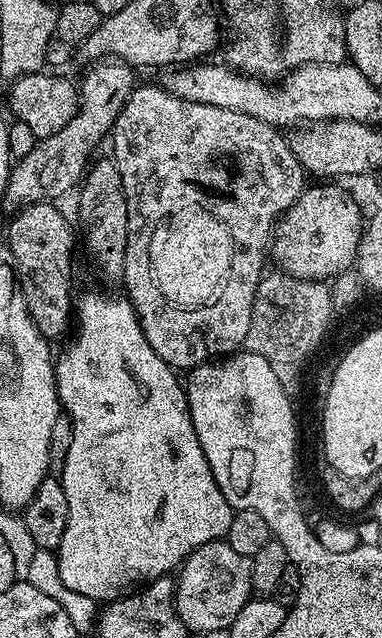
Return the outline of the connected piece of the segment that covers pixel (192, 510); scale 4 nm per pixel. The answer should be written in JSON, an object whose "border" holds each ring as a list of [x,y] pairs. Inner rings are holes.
{"border":[[[97,293],[94,297],[85,297],[76,302],[75,332],[73,342],[56,358],[57,394],[61,400],[64,416],[69,417],[73,430],[69,433],[69,446],[65,449],[65,462],[61,465],[59,480],[63,487],[63,495],[67,495],[67,527],[63,531],[63,539],[57,544],[59,578],[65,587],[77,591],[98,603],[116,601],[130,592],[131,587],[142,583],[156,581],[157,578],[172,574],[203,543],[219,541],[229,536],[231,519],[235,512],[227,503],[223,491],[219,491],[219,483],[215,483],[213,467],[207,463],[207,455],[203,455],[203,447],[199,443],[199,435],[195,433],[193,420],[189,414],[189,398],[184,384],[177,382],[178,374],[155,351],[151,351],[151,343],[141,330],[139,319],[135,315],[133,305],[124,296],[112,297],[109,293]]]}

